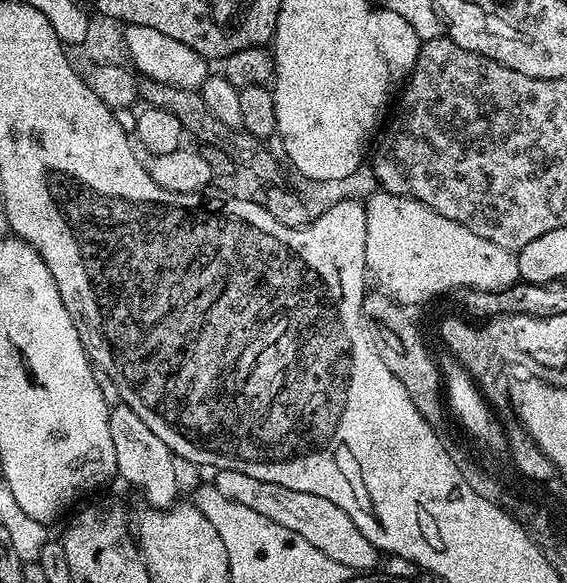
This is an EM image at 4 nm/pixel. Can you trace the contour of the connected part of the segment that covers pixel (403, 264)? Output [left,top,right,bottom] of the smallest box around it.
[365,190,518,306]

